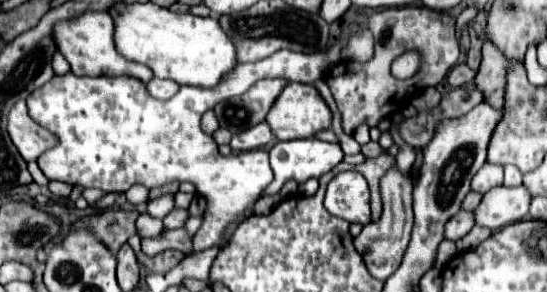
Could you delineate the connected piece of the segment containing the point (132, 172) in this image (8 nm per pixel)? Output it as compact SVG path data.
M364 24L344 26L340 38L324 52L288 52L280 50L268 60L254 64L238 64L232 76L220 84L220 88L192 88L182 86L170 100L156 100L148 94L146 84L132 76L74 76L72 72L56 76L28 96L28 114L34 122L54 132L60 142L56 150L56 180L72 186L100 188L104 192L126 192L132 184L144 184L148 188L168 184L172 180L192 182L208 200L204 222L194 234L194 246L190 252L200 252L212 246L226 246L222 238L224 228L238 220L238 216L258 200L260 192L274 180L274 172L268 164L268 152L250 150L240 154L222 156L212 136L200 128L200 118L206 110L212 110L218 102L244 94L256 80L284 78L302 84L312 84L322 78L338 60L348 38Z

